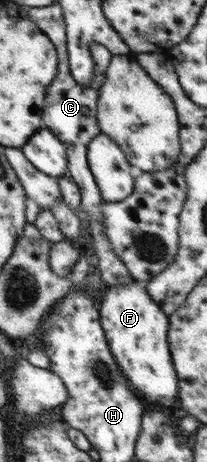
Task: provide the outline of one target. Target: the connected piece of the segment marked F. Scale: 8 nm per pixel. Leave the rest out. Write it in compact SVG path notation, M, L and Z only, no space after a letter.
M133 280L124 286L107 287L101 301L100 315L103 315L103 330L123 375L126 375L140 395L145 395L144 399L174 409L179 399L178 376L167 338L169 316L152 300L146 285Z

